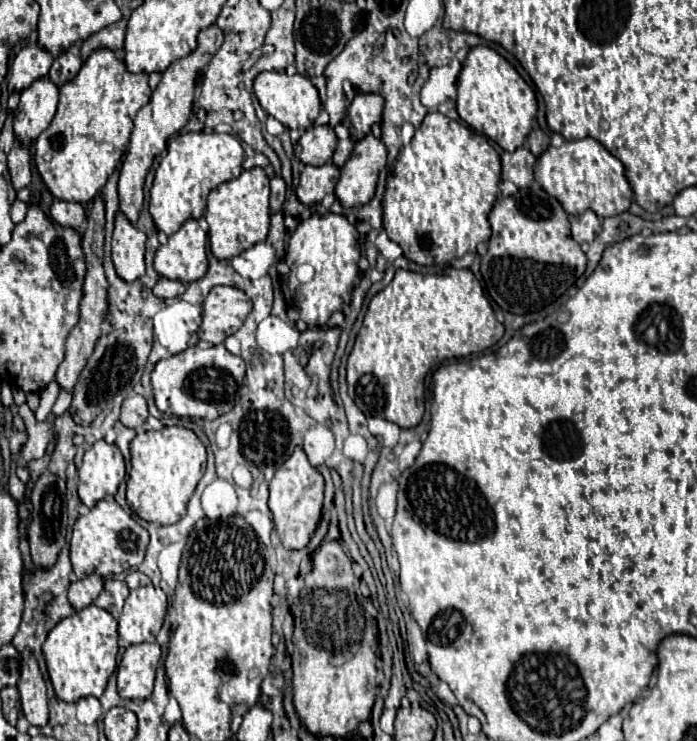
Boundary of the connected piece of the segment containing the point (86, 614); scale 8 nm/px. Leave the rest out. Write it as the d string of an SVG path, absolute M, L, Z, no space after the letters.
M89 605L65 619L61 619L47 635L43 643L43 655L55 695L67 703L75 703L79 697L101 697L107 679L117 668L118 624L105 609Z

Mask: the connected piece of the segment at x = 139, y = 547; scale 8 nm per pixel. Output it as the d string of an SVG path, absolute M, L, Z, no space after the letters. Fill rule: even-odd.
M107 497L89 509L87 515L81 515L73 525L73 535L69 540L70 560L77 579L87 577L89 573L99 573L101 577L117 575L137 567L149 545L149 533L127 513L115 499Z

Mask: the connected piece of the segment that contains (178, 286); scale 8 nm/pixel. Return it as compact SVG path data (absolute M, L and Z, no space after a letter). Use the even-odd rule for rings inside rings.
M161 277L157 281L157 285L153 287L153 293L159 299L173 299L173 297L179 297L183 291L185 291L185 283L171 281L171 279L165 279L165 277Z

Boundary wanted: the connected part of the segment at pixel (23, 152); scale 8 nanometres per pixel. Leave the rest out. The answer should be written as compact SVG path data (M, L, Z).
M17 141L7 157L7 165L9 165L9 173L11 173L15 191L19 191L31 183L31 155L29 155L27 145Z

